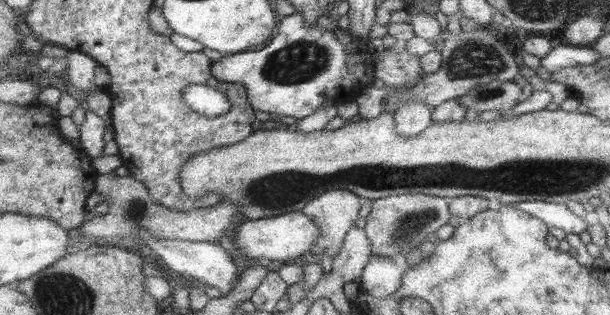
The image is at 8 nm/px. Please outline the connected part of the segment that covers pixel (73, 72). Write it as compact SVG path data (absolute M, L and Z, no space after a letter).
M69 51L65 57L66 78L75 89L83 91L85 96L101 90L96 84L96 71L100 66L97 60L77 51Z

